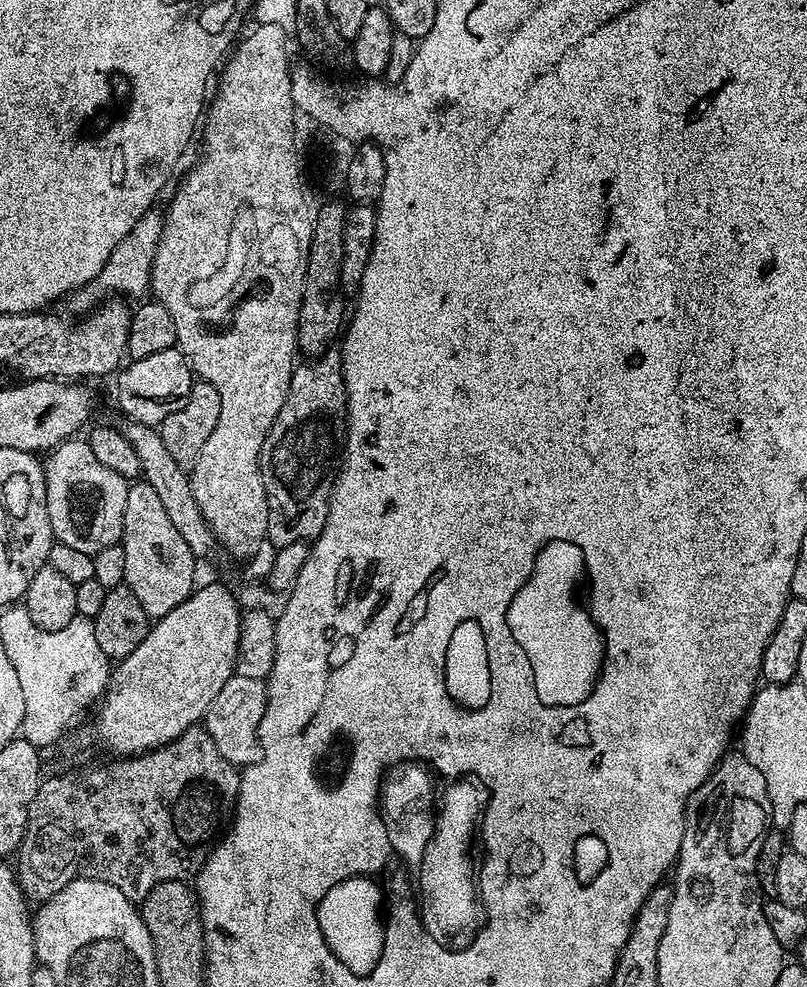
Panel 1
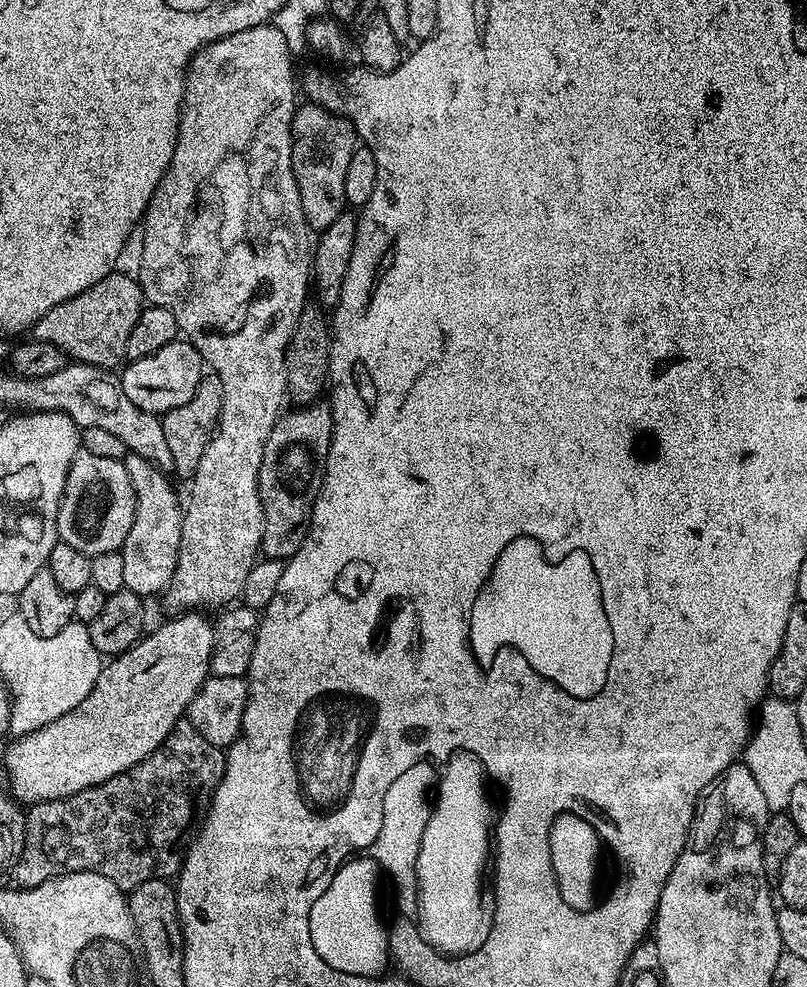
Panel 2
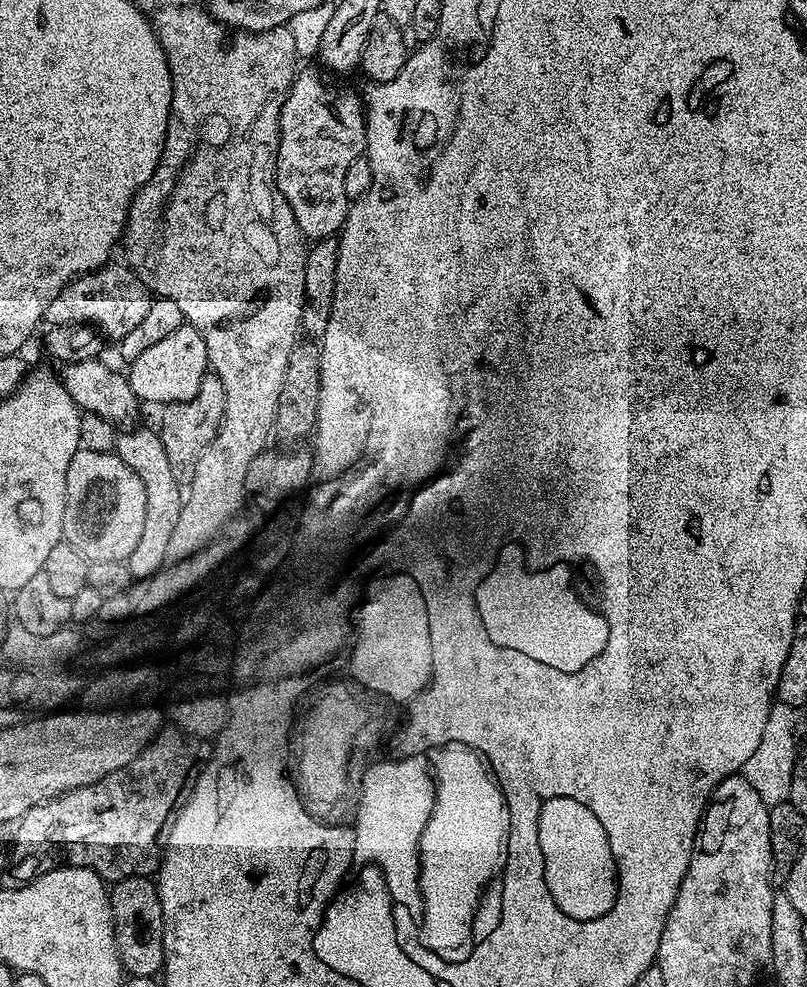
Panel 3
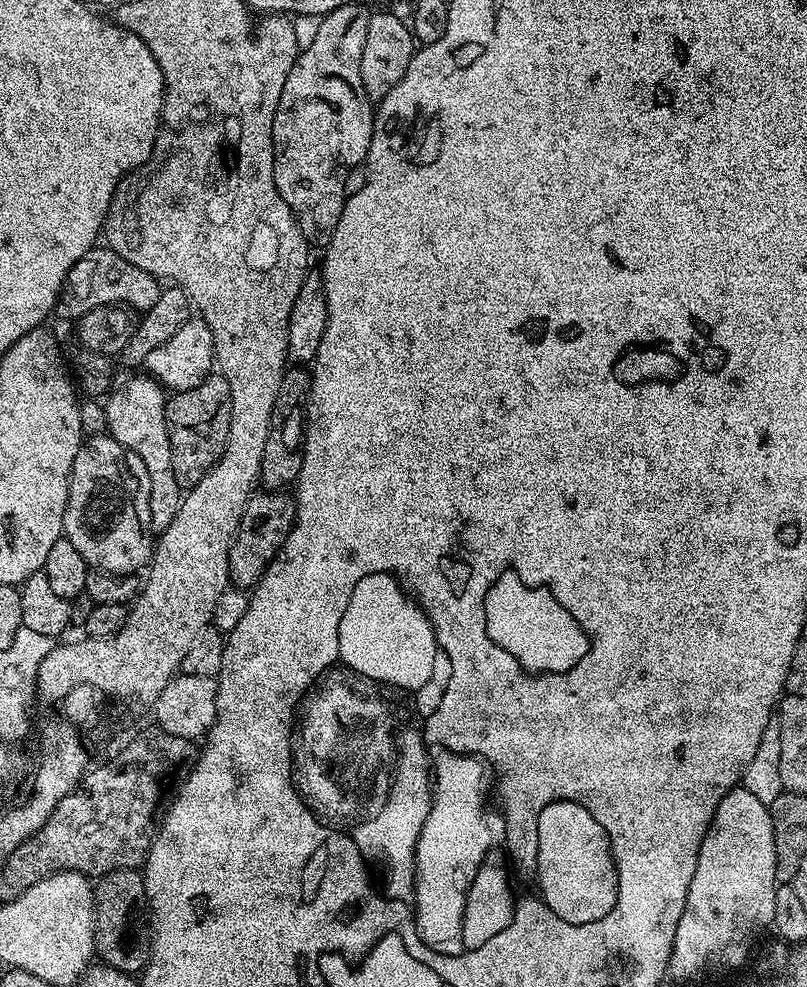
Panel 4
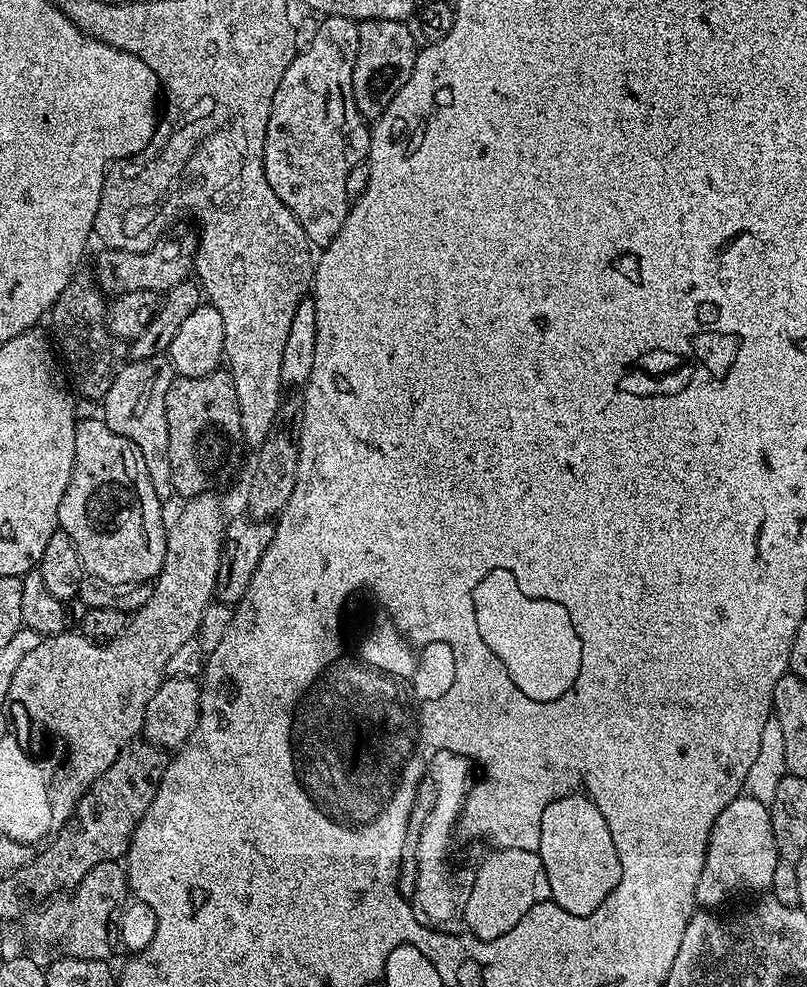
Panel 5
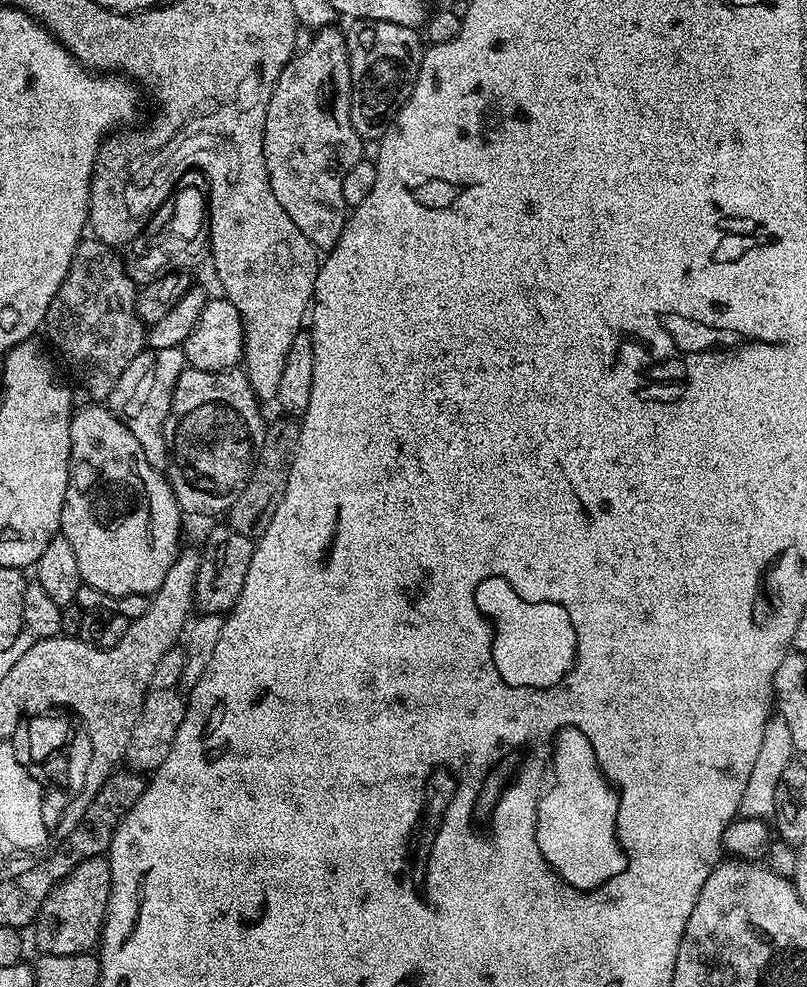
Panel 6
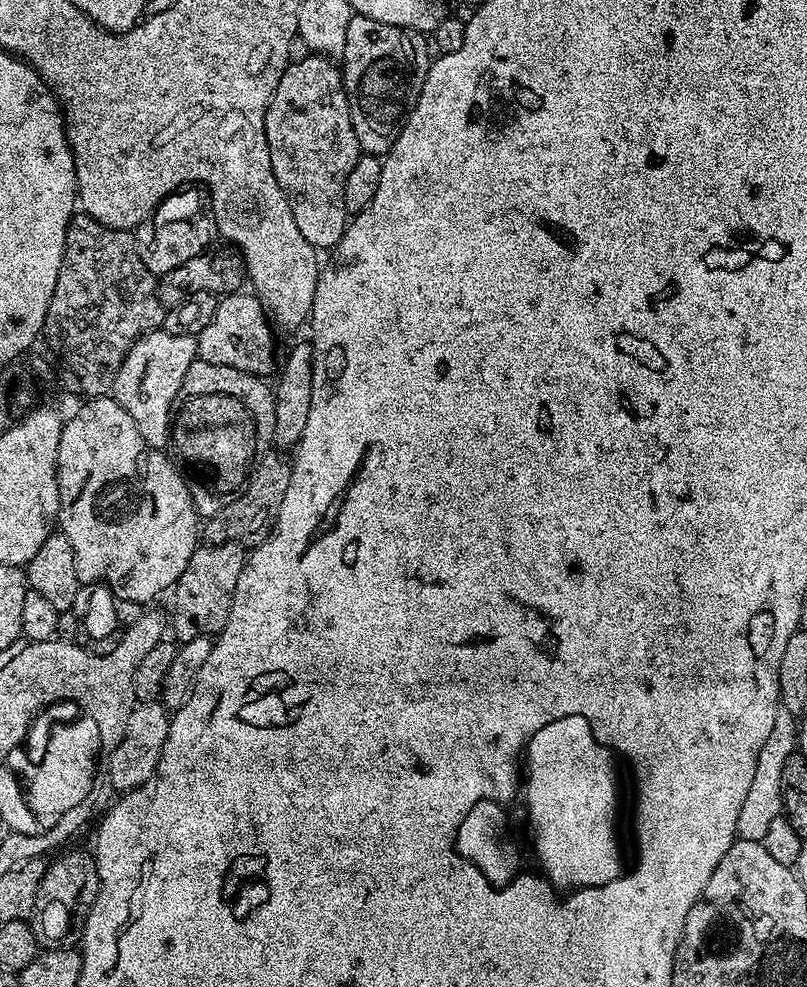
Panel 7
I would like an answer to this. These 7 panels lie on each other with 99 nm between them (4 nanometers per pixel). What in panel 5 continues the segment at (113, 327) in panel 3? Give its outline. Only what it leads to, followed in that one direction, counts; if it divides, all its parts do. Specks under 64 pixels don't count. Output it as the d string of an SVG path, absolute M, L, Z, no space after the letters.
M193 231L182 233L180 240L167 239L161 239L148 252L100 250L96 256L95 283L108 294L119 294L130 290L150 290L163 294L178 286L178 282L189 279L193 271L198 236Z

